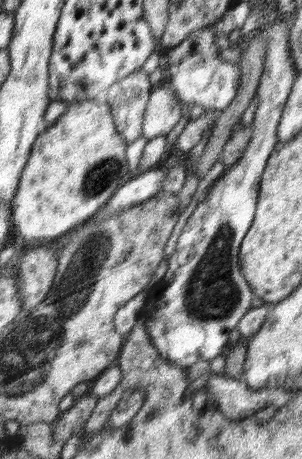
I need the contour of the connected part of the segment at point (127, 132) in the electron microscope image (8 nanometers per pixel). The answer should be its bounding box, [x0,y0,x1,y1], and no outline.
[103,69,153,143]

